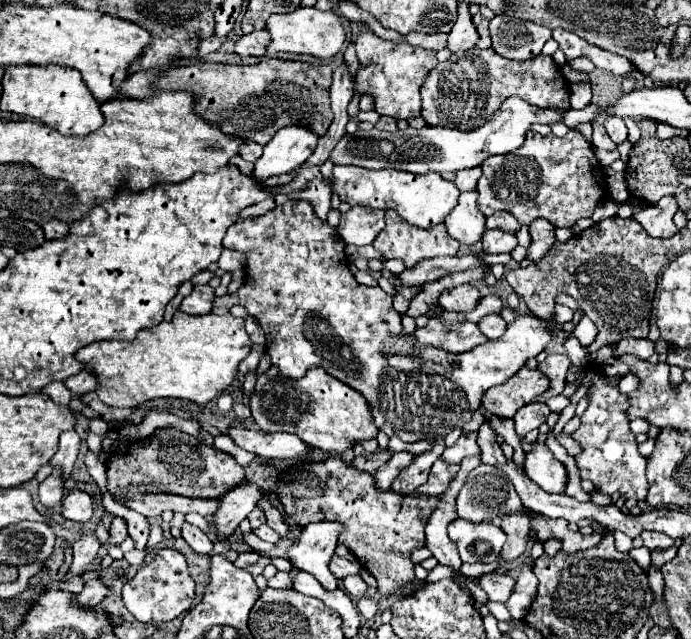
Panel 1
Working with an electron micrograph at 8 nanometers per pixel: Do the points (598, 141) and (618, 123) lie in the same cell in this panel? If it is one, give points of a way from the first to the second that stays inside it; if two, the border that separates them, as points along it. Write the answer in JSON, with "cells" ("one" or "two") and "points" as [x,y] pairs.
{"cells":"two","points":[[602,120],[604,128],[606,128],[606,132],[608,133],[608,136],[610,136],[610,138],[618,145]]}

